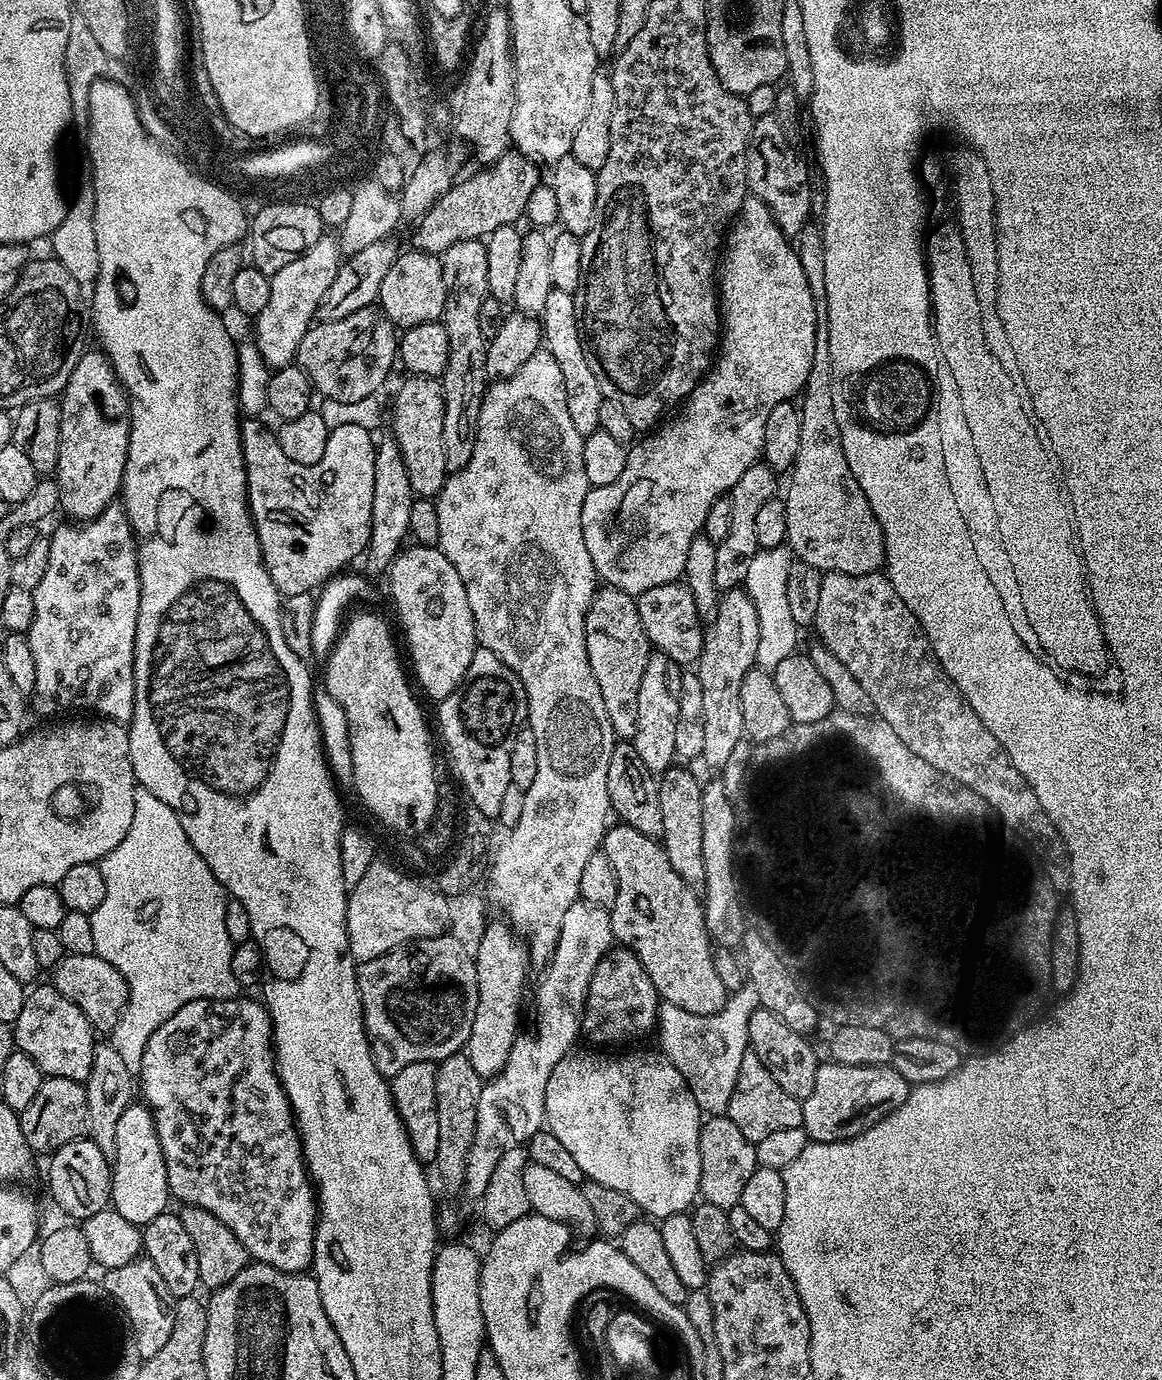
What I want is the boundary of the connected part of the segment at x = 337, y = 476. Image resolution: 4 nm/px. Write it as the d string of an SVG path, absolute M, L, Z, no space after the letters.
M248 418L240 425L248 509L252 511L260 553L281 597L315 593L368 547L377 441L362 426L338 426L328 433L326 454L318 462L302 466L302 462L290 462L282 454L277 433L262 421Z

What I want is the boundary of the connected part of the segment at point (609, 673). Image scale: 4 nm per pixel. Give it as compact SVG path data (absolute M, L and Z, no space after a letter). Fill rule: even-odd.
M601 587L592 600L590 610L586 614L586 658L590 662L590 670L594 670L594 682L598 682L598 690L602 690L602 702L606 705L606 714L610 718L610 726L621 741L631 741L632 735L638 730L638 686L642 686L642 674L646 674L646 662L650 655L650 645L646 630L642 630L642 618L638 618L638 610L633 596L617 588Z

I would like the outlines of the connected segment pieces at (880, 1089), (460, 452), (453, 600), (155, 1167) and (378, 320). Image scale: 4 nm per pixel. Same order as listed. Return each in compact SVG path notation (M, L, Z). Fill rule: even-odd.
M835 1062L821 1063L818 1078L814 1078L814 1090L810 1098L802 1101L804 1123L809 1141L829 1144L839 1140L849 1140L864 1132L869 1122L875 1122L895 1112L902 1102L906 1102L910 1086L898 1070L886 1064L874 1066L846 1066Z
M459 240L442 253L442 278L446 282L446 306L442 323L446 330L446 338L450 338L450 358L446 362L446 370L442 377L444 386L444 417L442 418L442 450L446 450L446 466L449 473L460 471L470 462L474 454L476 441L476 423L480 407L484 401L486 381L486 350L488 340L484 336L484 328L480 325L480 315L484 312L484 300L489 299L486 282L486 243L479 240Z
M405 547L387 569L388 584L392 587L392 600L408 639L408 652L412 655L412 668L416 671L415 683L420 683L419 691L433 696L436 702L444 700L455 688L460 687L466 670L470 670L470 658L474 658L478 647L476 623L470 610L470 598L466 598L466 586L458 578L458 570L450 566L450 558L440 552L439 547Z
M133 1102L126 1110L122 1110L122 1118L118 1118L118 1138L114 1138L114 1154L110 1158L110 1163L110 1204L118 1214L122 1214L122 1218L126 1218L126 1222L134 1222L137 1226L149 1224L169 1207L166 1162L162 1158L162 1146L158 1142L152 1111L147 1104Z
M373 306L354 310L354 314L346 314L346 318L313 323L308 329L306 338L302 338L298 346L294 362L310 378L313 389L319 395L321 392L324 400L362 402L362 398L370 398L379 393L379 388L387 382L388 375L392 372L392 363L395 365L397 360L398 329L385 312Z

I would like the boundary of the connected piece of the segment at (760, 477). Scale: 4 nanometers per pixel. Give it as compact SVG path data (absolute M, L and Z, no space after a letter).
M757 462L738 478L734 489L734 518L732 519L732 529L730 534L722 543L716 545L716 561L714 562L714 578L716 586L721 590L731 590L743 585L746 574L750 571L750 561L753 560L754 554L760 551L761 546L758 542L758 534L754 530L754 514L758 514L758 509L773 499L777 495L776 480L777 473L773 472L767 464Z

